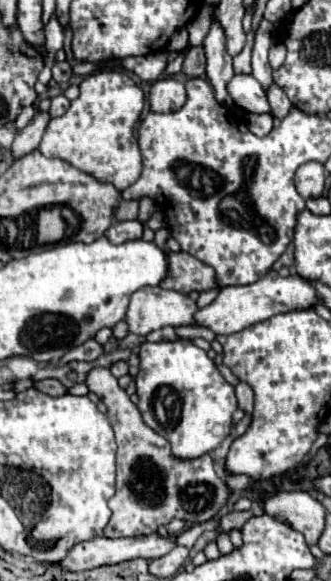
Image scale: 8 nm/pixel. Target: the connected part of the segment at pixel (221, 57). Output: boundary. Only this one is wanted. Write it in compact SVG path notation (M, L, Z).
M216 17L212 19L210 31L204 37L202 47L204 47L204 53L206 53L206 75L208 75L214 91L216 91L216 99L222 105L232 107L234 101L230 99L230 95L226 91L226 85L232 79L232 75L234 75L232 57L226 51L226 37L224 37L222 25L218 23Z

